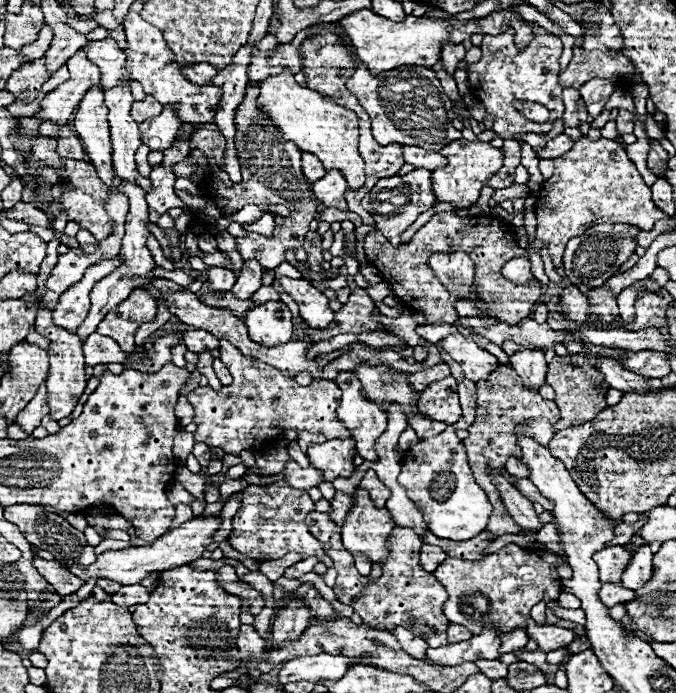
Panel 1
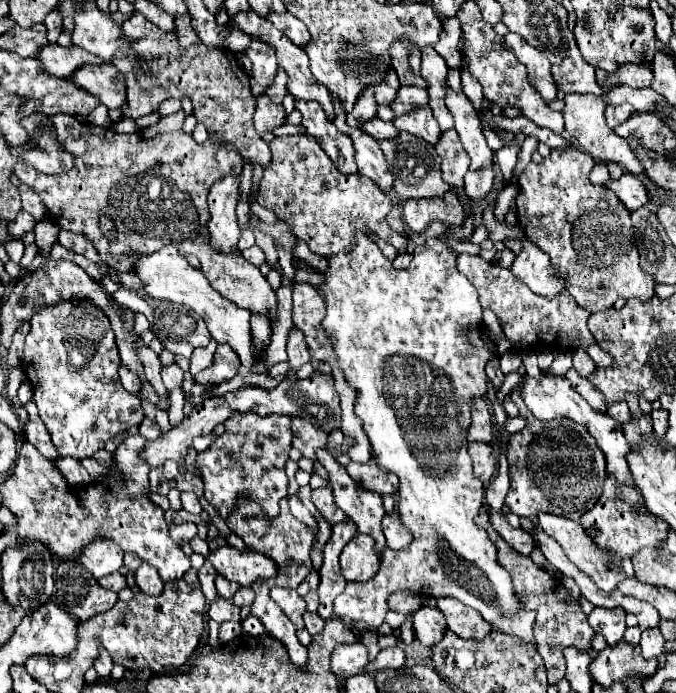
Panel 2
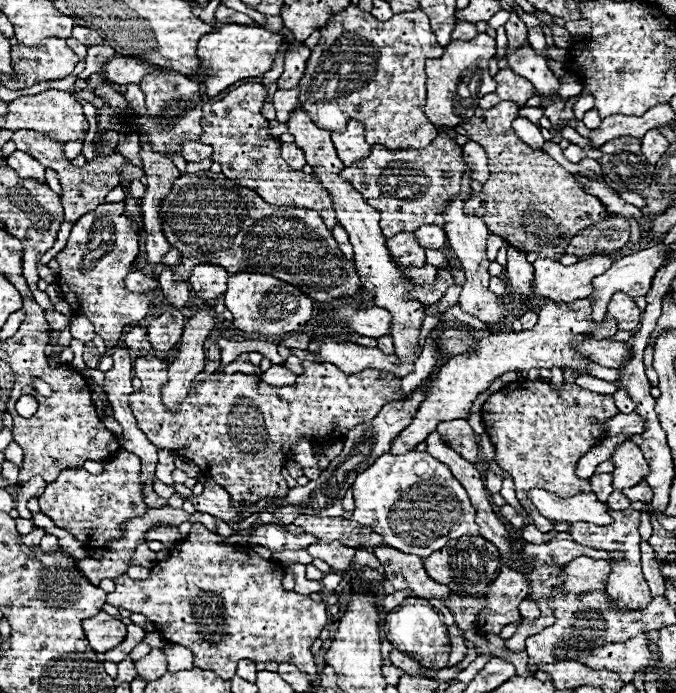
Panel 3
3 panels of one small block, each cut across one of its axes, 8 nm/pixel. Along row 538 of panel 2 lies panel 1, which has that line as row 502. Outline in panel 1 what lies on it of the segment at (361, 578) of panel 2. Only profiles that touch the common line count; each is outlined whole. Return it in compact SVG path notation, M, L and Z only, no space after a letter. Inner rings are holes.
M356 488L352 508L342 524L342 542L352 554L362 554L370 562L382 562L388 554L386 542L394 522L386 508L374 508L364 488Z

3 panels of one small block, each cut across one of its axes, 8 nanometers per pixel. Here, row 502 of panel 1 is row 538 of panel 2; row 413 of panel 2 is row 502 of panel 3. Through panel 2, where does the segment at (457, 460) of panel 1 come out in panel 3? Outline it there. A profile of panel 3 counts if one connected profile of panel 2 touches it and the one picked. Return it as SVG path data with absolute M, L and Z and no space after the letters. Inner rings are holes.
M410 450L406 454L394 456L394 454L384 454L380 456L368 470L360 472L352 484L354 492L354 502L356 508L352 512L352 520L374 528L376 534L384 538L384 544L390 548L396 548L404 554L414 554L420 558L426 558L438 548L444 548L448 540L452 538L462 538L462 536L480 536L478 524L474 522L474 508L470 504L470 498L462 484L454 480L452 472L438 460L434 460L428 452L416 452Z

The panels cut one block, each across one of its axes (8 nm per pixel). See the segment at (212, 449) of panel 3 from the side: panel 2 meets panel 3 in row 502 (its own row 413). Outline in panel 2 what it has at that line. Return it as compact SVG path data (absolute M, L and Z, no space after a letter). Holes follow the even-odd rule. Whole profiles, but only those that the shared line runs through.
M248 412L240 416L230 416L224 426L226 432L196 458L202 470L206 500L218 508L222 518L226 518L238 498L242 494L248 494L254 502L262 506L268 518L276 518L280 512L278 502L288 494L284 464L288 460L288 450L292 448L290 418L282 414L258 416L254 412Z

